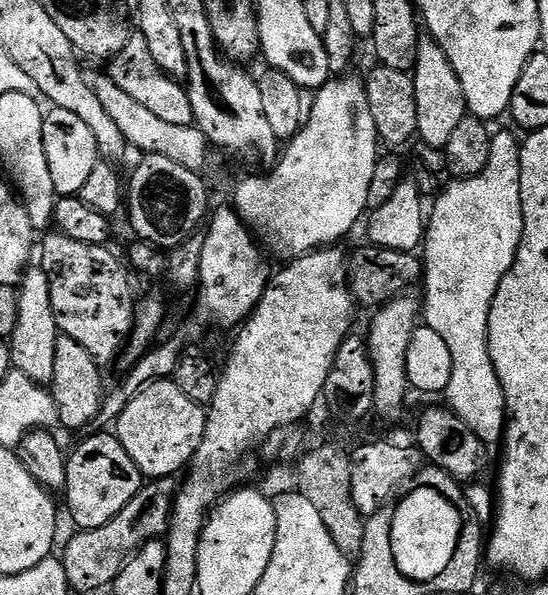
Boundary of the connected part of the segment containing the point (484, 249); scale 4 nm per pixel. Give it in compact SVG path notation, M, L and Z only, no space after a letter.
M497 131L493 135L490 162L486 162L486 170L482 170L482 174L469 180L453 179L451 183L435 197L436 205L433 208L431 205L430 215L426 220L422 245L422 320L427 328L434 330L434 334L441 335L449 347L451 376L443 393L447 407L462 418L481 441L494 446L494 443L497 445L503 439L507 423L507 404L489 354L490 306L494 302L494 294L498 294L498 286L502 286L502 278L506 278L510 266L514 266L524 229L522 210L518 206L508 208L507 134Z

